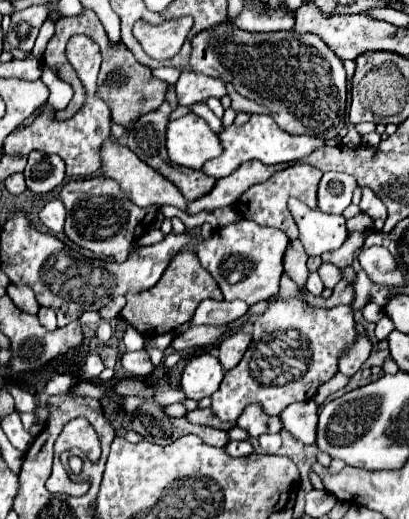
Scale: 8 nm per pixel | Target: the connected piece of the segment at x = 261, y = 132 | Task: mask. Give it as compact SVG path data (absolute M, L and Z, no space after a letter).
M252 115L248 123L244 125L230 125L226 127L220 135L220 143L222 143L222 155L204 163L202 173L222 179L226 175L230 175L238 165L242 165L244 161L252 161L258 159L266 165L274 165L274 163L290 163L290 161L298 161L306 155L310 155L316 147L322 147L324 141L318 137L296 137L296 135L288 135L286 131L282 131L280 127L276 127L274 119L268 115Z

